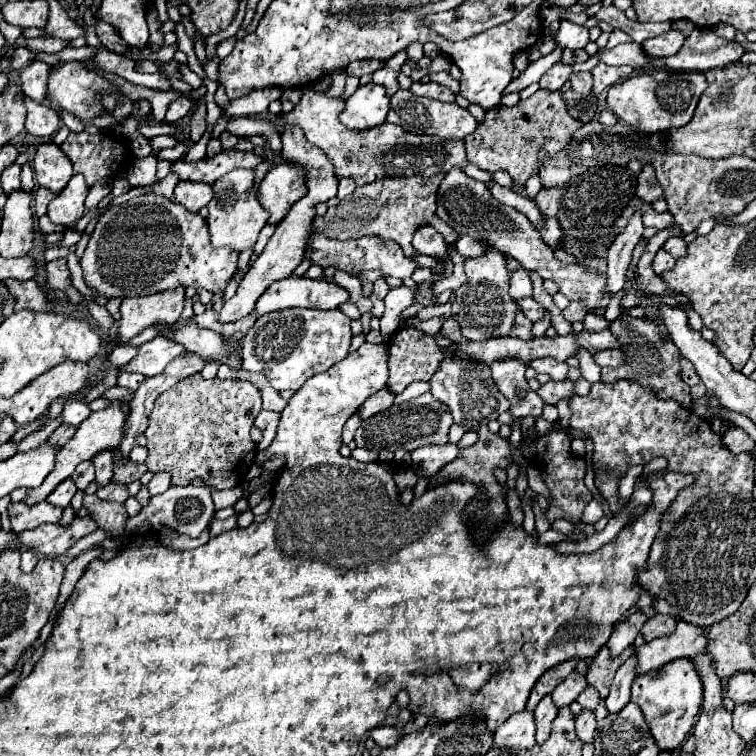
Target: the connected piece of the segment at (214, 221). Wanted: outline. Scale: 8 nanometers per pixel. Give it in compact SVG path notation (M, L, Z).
M235 169L213 183L215 193L213 193L211 203L207 205L207 209L209 209L207 225L209 225L209 235L211 235L213 247L229 247L229 249L241 253L255 245L259 231L263 229L263 225L269 219L269 213L261 207L257 197L247 195L247 191L251 187L253 187L253 169Z

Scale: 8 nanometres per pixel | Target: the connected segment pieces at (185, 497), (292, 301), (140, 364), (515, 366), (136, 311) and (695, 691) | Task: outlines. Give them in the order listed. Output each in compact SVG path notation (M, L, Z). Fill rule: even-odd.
M169 487L163 495L155 495L151 497L149 505L145 505L135 517L127 519L127 527L125 533L127 535L137 535L137 533L145 533L145 531L159 531L161 525L171 527L177 533L185 533L189 537L199 537L201 531L207 529L209 521L213 519L213 499L207 487Z
M287 277L275 281L255 303L253 315L261 317L271 311L279 311L285 307L311 307L311 309L335 309L343 301L349 299L347 289L327 283L313 281L307 277Z
M155 337L149 343L143 343L139 347L139 353L135 359L131 359L127 365L121 367L121 371L129 373L141 373L145 377L153 377L163 373L163 369L175 359L187 355L187 349L179 345L177 341L171 341L169 337Z
M515 359L499 361L491 365L491 375L493 381L497 383L499 391L507 397L510 406L510 413L515 418L527 416L539 419L541 409L543 409L543 399L529 389L527 379L525 379L525 365Z
M185 289L123 299L119 319L119 343L131 341L143 329L155 323L173 325L183 311L183 301L185 301Z
M675 659L663 665L661 669L637 677L631 685L631 701L641 707L659 749L661 751L675 749L693 729L695 717L699 715L703 703L703 683L695 667L695 661Z

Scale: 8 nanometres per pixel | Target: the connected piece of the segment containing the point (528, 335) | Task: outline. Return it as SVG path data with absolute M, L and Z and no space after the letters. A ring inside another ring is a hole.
M517 309L517 317L515 317L515 329L511 329L511 333L509 335L513 335L513 337L519 337L519 339L533 339L533 333L531 333L531 327L533 327L533 323L521 313L521 309Z

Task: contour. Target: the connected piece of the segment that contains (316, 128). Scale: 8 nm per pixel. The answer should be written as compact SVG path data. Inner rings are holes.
M307 87L299 105L291 111L291 113L281 113L281 123L283 125L299 125L305 133L305 139L319 147L329 161L335 167L335 175L337 177L349 177L353 179L357 185L363 183L371 183L379 177L399 177L399 175L423 175L423 177L431 177L437 173L447 173L453 167L459 167L461 171L465 171L465 167L469 165L467 161L467 153L465 153L465 143L463 141L439 141L439 137L429 137L429 135L413 135L413 133L405 133L403 127L393 125L393 123L383 123L375 129L367 129L367 131L355 131L355 129L347 129L341 121L339 115L343 111L343 99L331 99L325 97L323 93L319 93L315 87Z

